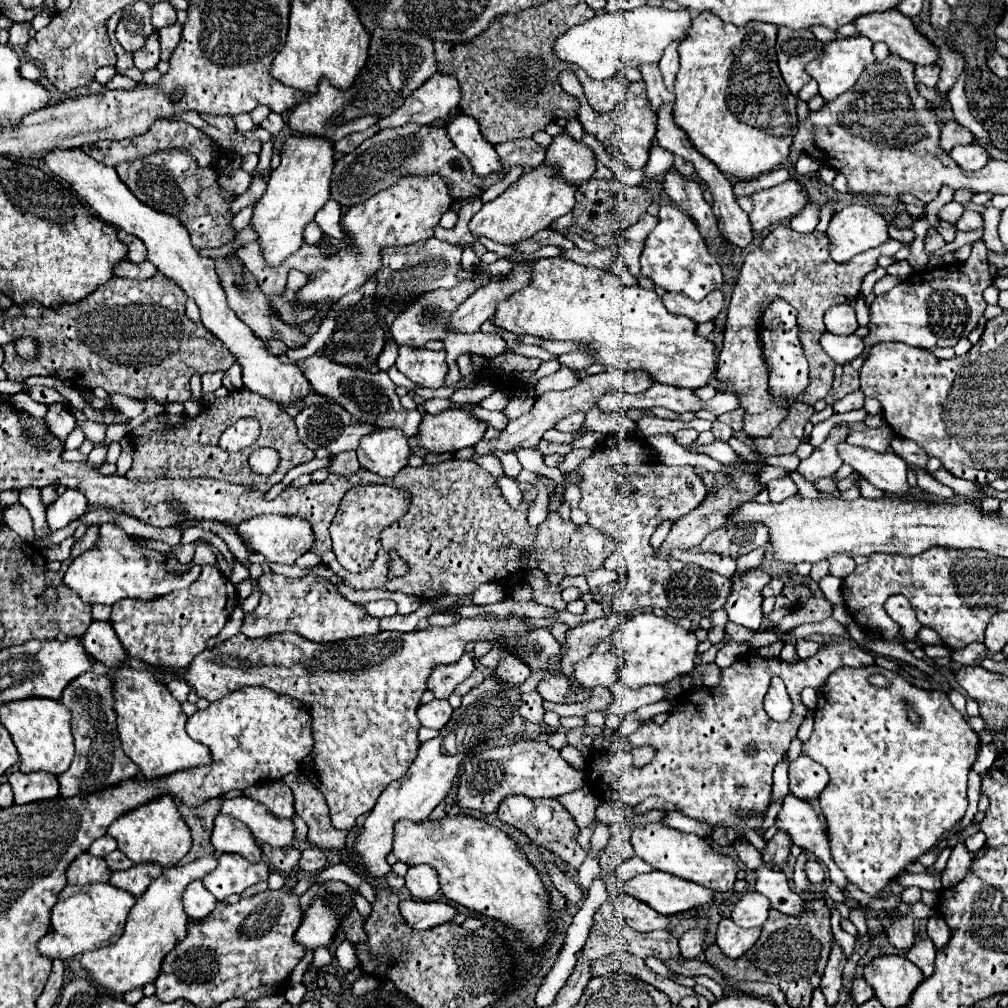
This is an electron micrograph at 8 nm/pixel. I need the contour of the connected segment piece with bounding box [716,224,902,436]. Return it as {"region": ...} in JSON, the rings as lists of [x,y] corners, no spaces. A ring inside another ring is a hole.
{"region":[[[780,224],[768,232],[760,246],[756,246],[744,260],[738,282],[732,292],[730,308],[728,308],[728,324],[724,332],[724,346],[720,352],[720,364],[716,380],[722,392],[738,392],[742,400],[744,414],[744,432],[752,436],[770,436],[770,432],[786,418],[786,412],[793,403],[803,402],[816,404],[822,400],[834,380],[834,360],[822,350],[820,336],[824,328],[824,314],[834,304],[850,304],[860,296],[860,286],[864,276],[876,268],[878,256],[894,256],[902,248],[900,242],[888,240],[880,248],[872,248],[864,254],[854,256],[850,261],[836,264],[828,254],[828,238],[826,234],[814,230],[810,234],[794,232],[790,226]],[[782,298],[798,310],[798,328],[804,356],[810,364],[810,382],[806,392],[788,405],[777,403],[770,395],[768,388],[768,368],[766,360],[762,360],[762,344],[758,344],[760,318],[770,300]],[[777,406],[784,408],[776,408]]]}

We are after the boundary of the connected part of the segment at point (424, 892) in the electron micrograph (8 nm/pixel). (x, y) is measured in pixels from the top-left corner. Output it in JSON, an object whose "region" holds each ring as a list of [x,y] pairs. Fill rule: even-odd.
{"region":[[[426,864],[412,866],[406,874],[406,888],[418,900],[432,900],[438,894],[438,874]]]}

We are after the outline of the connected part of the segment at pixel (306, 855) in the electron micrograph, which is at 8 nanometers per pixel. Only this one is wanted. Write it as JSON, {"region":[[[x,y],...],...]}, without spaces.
{"region":[[[308,848],[308,850],[302,852],[302,858],[300,858],[298,866],[300,866],[300,870],[310,872],[310,874],[320,872],[320,870],[326,868],[326,856],[320,848]]]}

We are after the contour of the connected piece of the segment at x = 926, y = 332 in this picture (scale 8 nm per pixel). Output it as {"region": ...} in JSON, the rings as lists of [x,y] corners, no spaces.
{"region":[[[978,240],[972,244],[972,254],[966,262],[914,272],[906,282],[876,296],[870,304],[870,336],[864,338],[866,346],[870,348],[878,342],[902,342],[916,348],[954,346],[976,328],[984,314],[986,302],[982,292],[994,280],[988,266],[986,246]]]}

